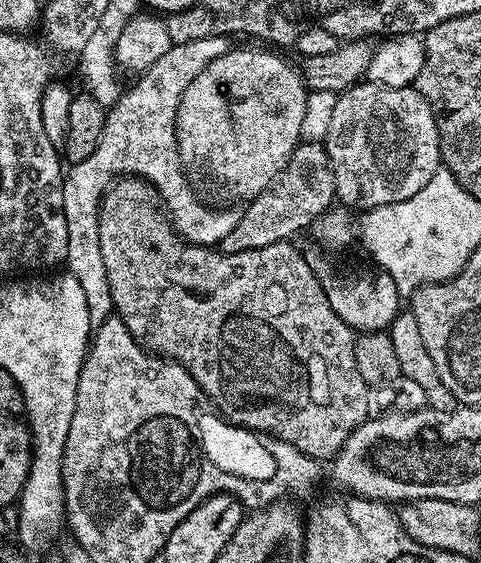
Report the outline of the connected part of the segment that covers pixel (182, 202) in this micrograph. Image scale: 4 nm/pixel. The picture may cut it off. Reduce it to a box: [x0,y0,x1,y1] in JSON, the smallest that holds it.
[63,37,240,326]

